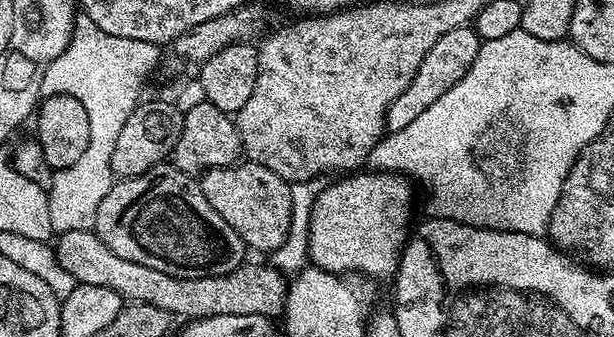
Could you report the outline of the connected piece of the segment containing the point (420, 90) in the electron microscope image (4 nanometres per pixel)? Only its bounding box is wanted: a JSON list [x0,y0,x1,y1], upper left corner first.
[386,24,482,132]

